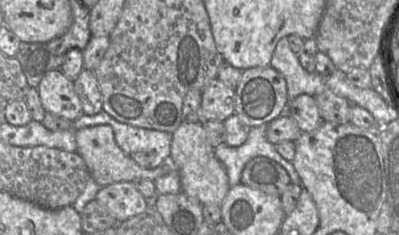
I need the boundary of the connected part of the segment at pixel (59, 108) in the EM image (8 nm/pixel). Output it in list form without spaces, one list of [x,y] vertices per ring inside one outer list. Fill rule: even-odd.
[[[60,70],[47,72],[36,90],[46,112],[70,121],[84,115],[80,99],[74,90],[73,80],[67,78]]]

